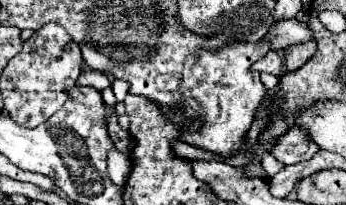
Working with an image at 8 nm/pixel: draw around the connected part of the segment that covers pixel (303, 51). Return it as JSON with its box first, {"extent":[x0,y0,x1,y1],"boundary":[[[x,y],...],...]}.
{"extent":[285,41,315,71],"boundary":[[[307,41],[301,45],[291,45],[285,49],[285,63],[289,71],[297,71],[299,67],[303,67],[315,53],[315,41]]]}

